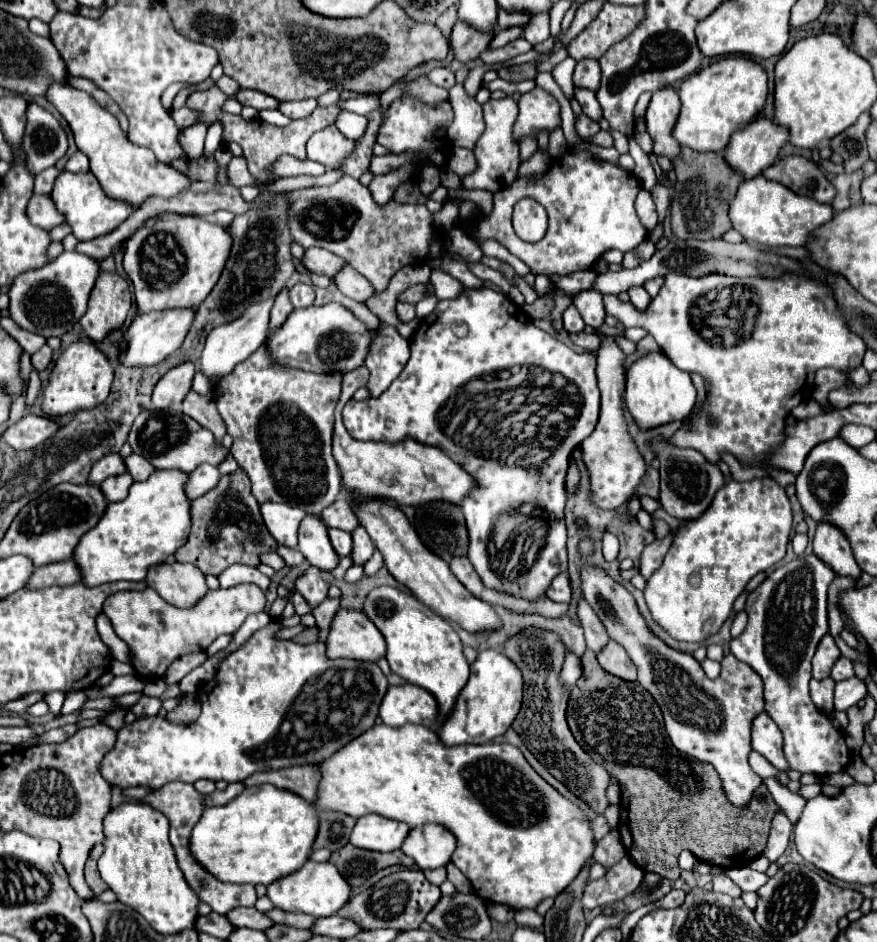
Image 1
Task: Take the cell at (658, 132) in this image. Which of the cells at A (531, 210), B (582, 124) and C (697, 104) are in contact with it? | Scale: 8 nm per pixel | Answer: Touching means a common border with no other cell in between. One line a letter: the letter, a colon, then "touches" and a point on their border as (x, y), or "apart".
A: apart
B: apart
C: touches (677, 120)

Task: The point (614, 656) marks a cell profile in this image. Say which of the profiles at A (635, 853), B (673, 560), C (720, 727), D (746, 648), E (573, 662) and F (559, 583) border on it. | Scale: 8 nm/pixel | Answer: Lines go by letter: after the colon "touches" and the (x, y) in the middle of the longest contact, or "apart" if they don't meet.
A: touches (611, 672)
B: apart
C: touches (627, 655)
D: apart
E: apart
F: apart

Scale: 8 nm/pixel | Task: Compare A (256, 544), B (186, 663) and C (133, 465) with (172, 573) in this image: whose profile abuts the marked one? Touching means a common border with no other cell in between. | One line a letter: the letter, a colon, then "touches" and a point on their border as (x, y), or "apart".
A: touches (193, 565)
B: apart
C: apart

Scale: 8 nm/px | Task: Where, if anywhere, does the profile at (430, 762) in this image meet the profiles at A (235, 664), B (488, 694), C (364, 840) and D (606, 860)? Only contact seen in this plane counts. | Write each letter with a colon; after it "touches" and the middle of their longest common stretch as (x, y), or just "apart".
A: touches (345, 744)
B: touches (460, 743)
C: touches (386, 817)
D: touches (593, 851)

